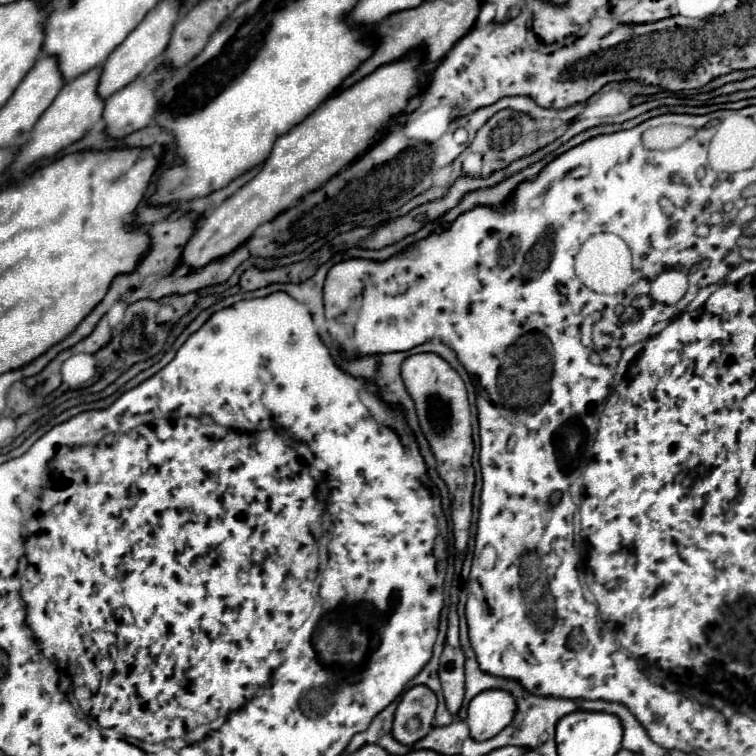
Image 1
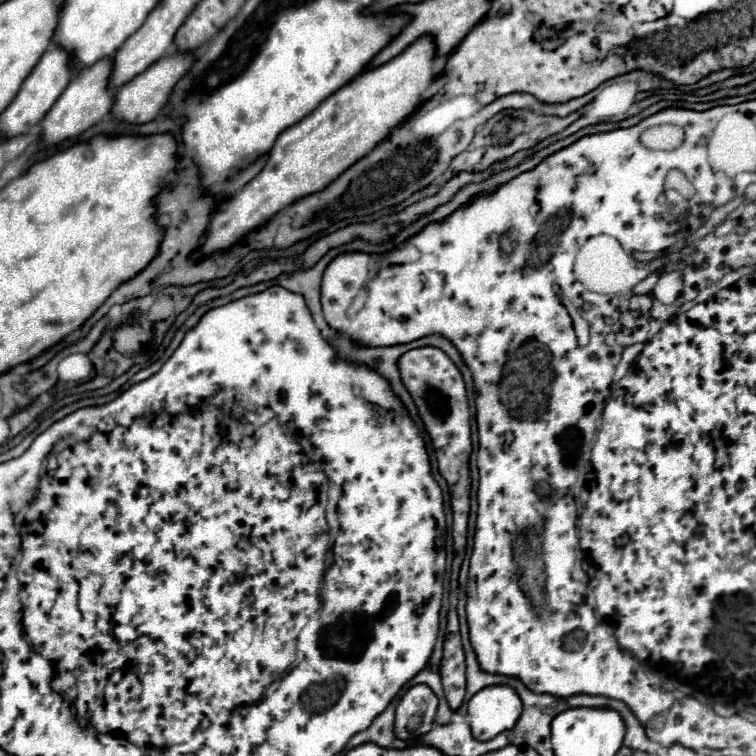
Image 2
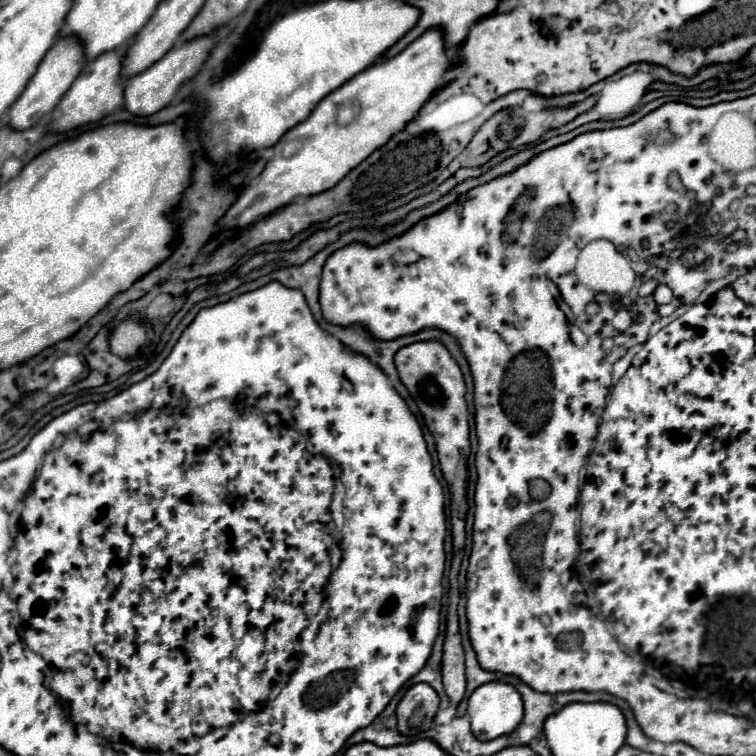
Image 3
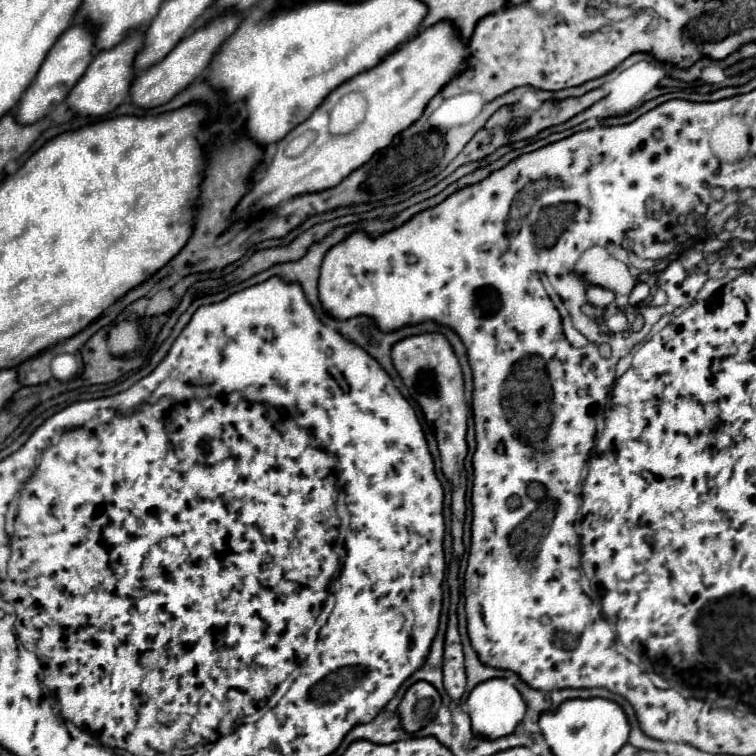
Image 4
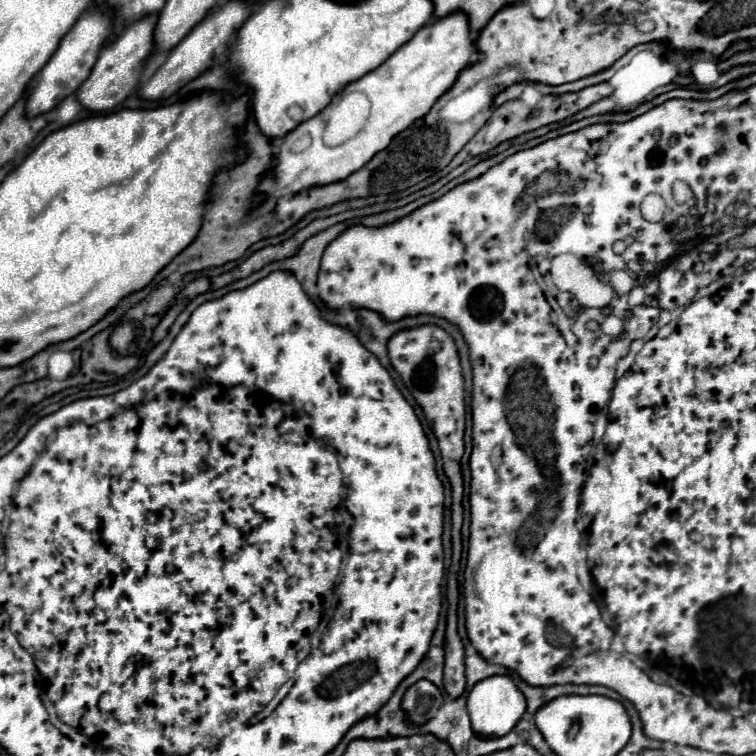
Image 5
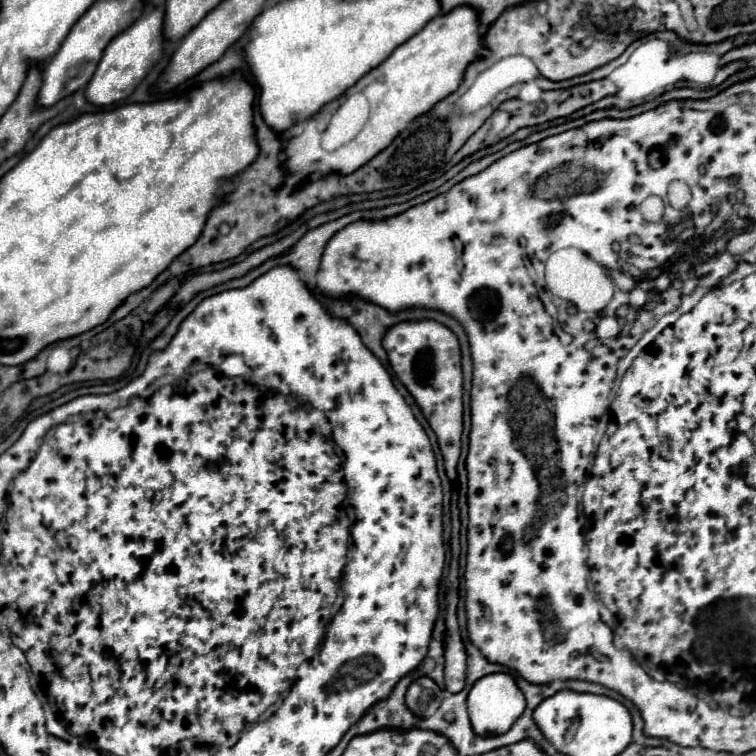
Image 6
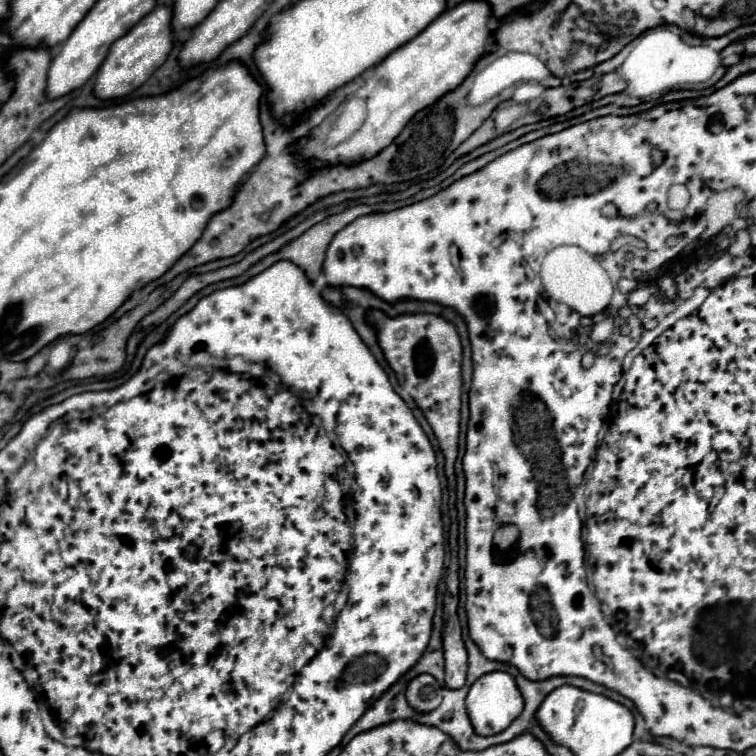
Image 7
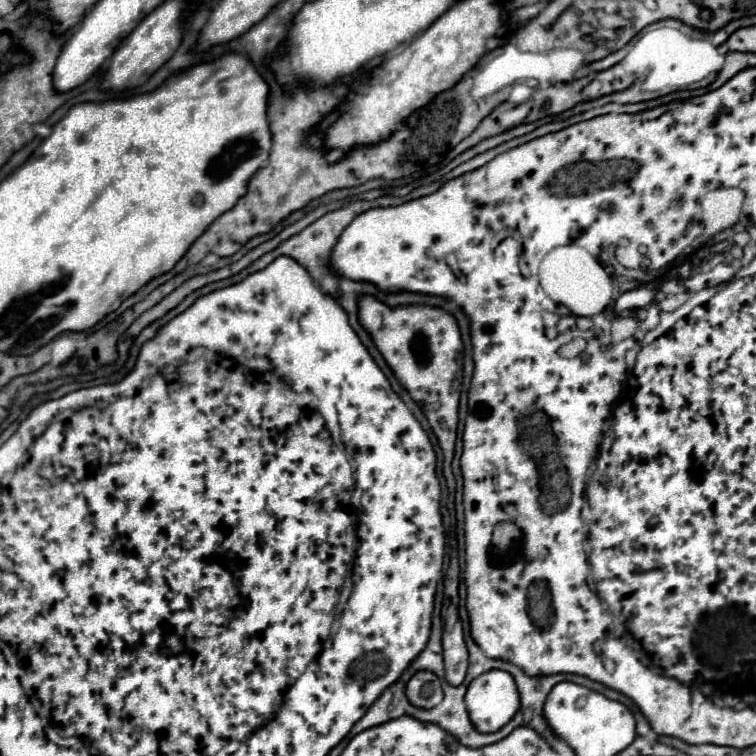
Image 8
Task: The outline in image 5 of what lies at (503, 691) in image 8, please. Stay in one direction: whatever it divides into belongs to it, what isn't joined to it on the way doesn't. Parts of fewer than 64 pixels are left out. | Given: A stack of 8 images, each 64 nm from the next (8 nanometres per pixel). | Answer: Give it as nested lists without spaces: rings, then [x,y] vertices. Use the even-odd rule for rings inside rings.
[[[490,676],[490,678],[480,680],[470,690],[468,712],[472,720],[472,730],[478,736],[504,736],[516,726],[520,716],[526,712],[526,700],[510,676]]]

